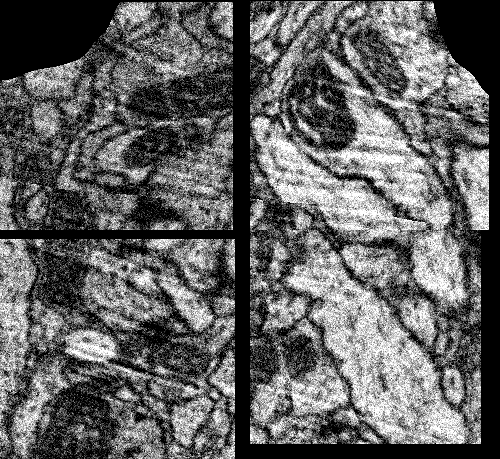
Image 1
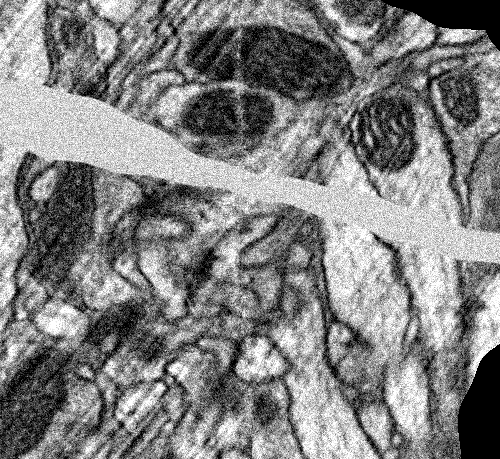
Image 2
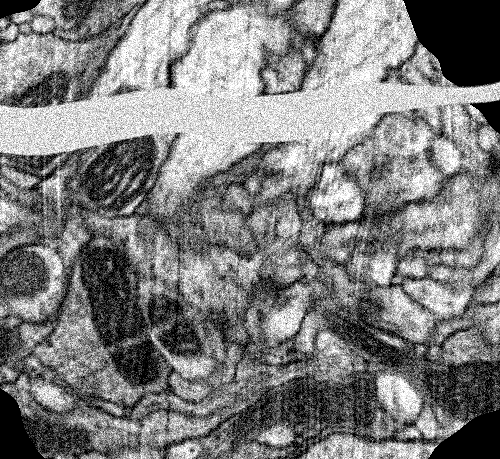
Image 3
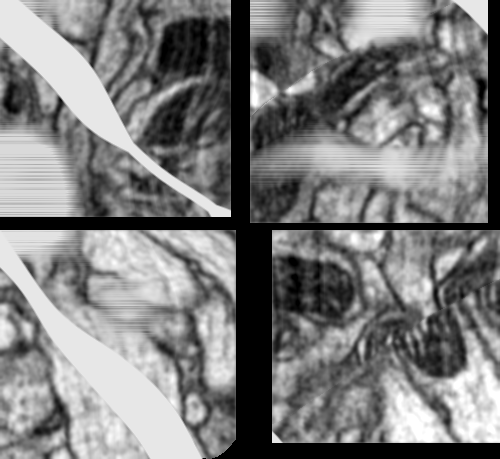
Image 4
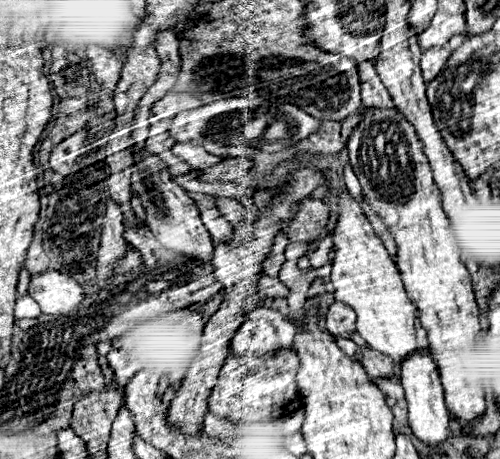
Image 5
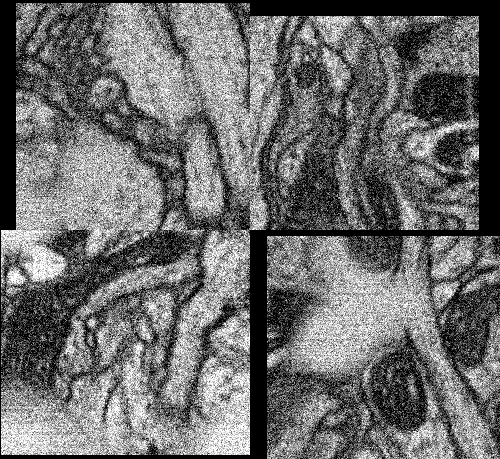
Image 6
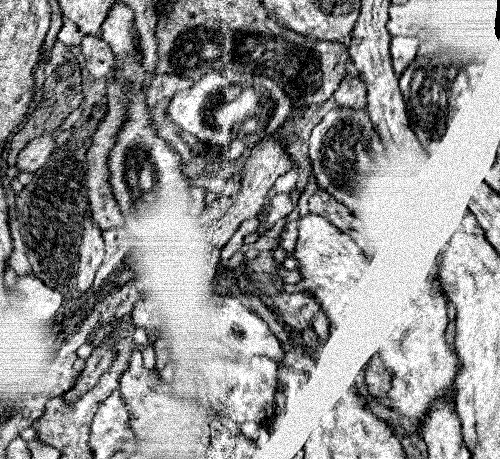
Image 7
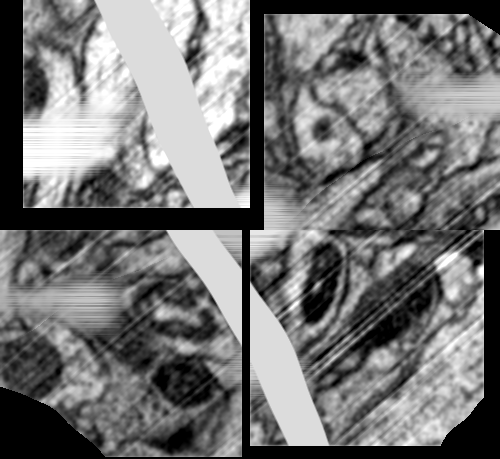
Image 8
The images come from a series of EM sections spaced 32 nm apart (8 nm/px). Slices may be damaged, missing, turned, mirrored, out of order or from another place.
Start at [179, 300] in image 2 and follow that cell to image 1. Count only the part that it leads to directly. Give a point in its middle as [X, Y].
[196, 310]

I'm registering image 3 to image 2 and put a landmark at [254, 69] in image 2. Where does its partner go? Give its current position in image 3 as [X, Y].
[134, 325]

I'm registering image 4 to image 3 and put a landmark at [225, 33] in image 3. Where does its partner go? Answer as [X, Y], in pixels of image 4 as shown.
[157, 261]

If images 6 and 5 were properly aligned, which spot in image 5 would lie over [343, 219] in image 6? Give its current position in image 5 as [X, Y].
[113, 205]

